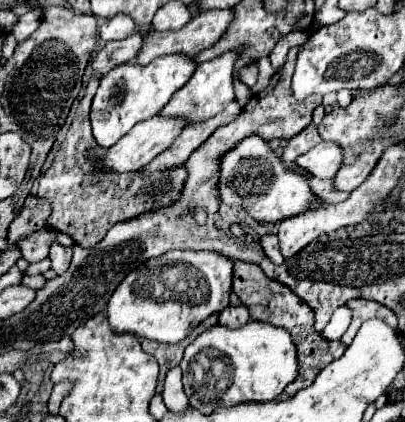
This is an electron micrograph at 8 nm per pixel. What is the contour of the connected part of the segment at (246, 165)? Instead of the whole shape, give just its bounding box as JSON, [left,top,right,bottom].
[219,135,311,223]

